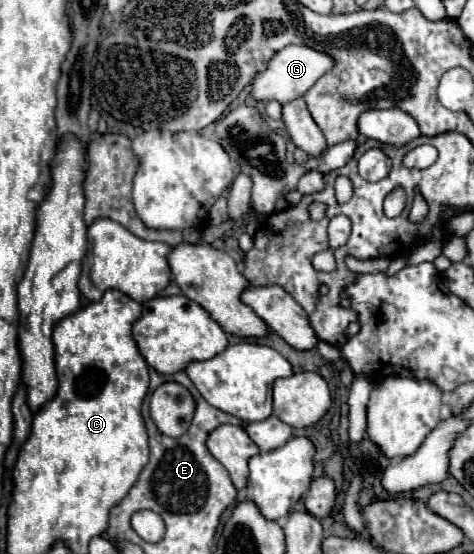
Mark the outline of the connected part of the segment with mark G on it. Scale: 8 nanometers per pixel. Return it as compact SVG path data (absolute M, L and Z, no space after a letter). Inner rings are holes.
M287 46L279 50L267 68L253 78L251 94L257 100L277 100L281 104L291 102L303 96L323 74L327 74L327 70L331 70L331 66L335 66L335 60L325 52L313 50L309 46Z

